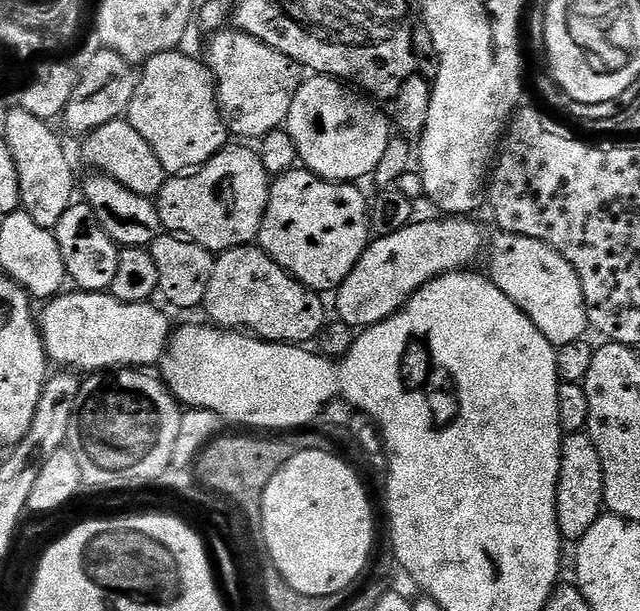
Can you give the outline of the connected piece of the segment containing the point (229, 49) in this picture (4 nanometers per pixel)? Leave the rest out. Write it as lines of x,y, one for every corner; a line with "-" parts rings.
225,28
220,32
214,33
213,38
209,42
209,47
206,48
205,54
203,53
204,61
207,63
210,72
213,73
213,80
217,84
217,107
221,110
221,118
225,122
225,129
230,135
238,134
238,139
249,140
245,138
253,138
252,140
259,140
267,132
272,130
282,129
289,121
289,113
291,112
291,104
295,100
295,92
301,87
303,81
302,67
297,65
295,60
291,60
287,56
283,56
283,52
275,52
275,48
271,48
267,44
263,44
259,40
255,40
251,36
244,34
242,30
236,28

